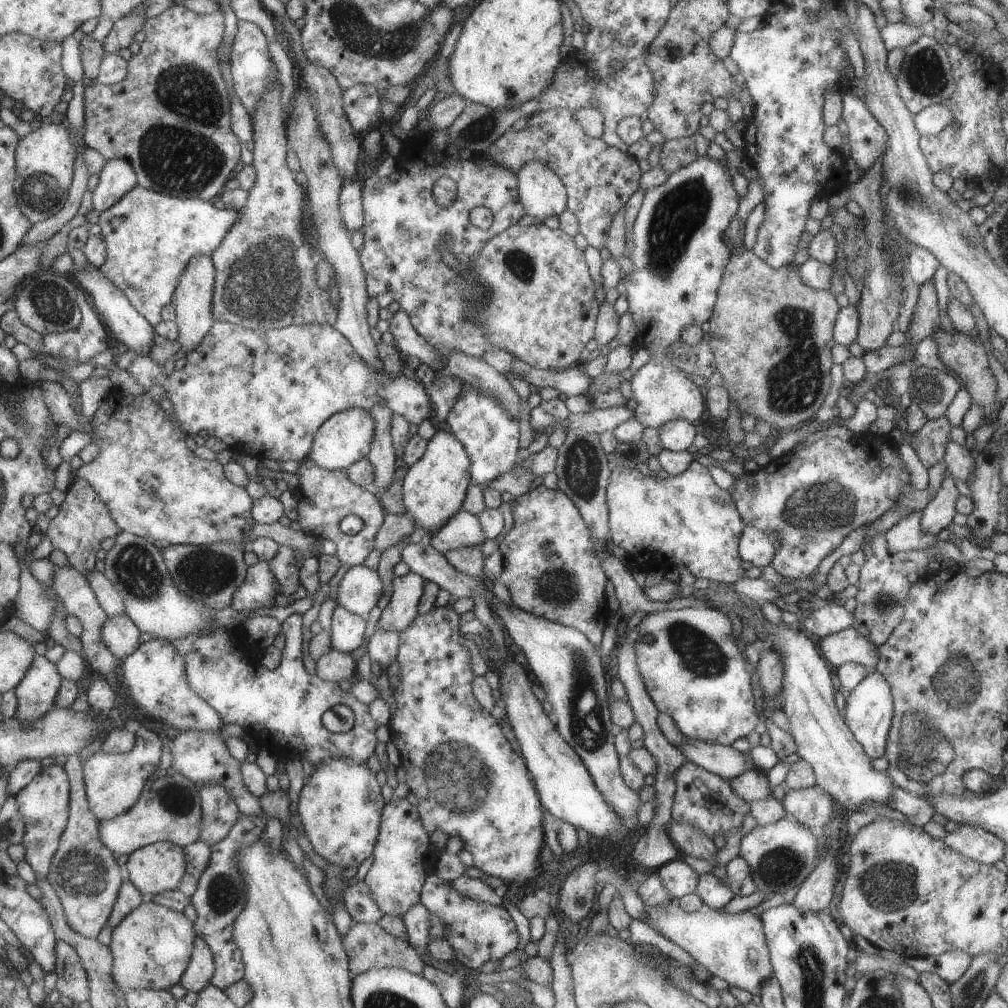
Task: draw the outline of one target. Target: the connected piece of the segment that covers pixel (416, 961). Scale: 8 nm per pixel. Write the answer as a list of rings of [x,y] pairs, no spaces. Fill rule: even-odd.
[[[355,923],[349,927],[345,935],[341,937],[342,949],[348,958],[350,976],[354,977],[367,969],[381,967],[399,967],[411,974],[419,975],[424,963],[420,960],[414,946],[401,937],[394,937],[385,932],[377,923]]]

